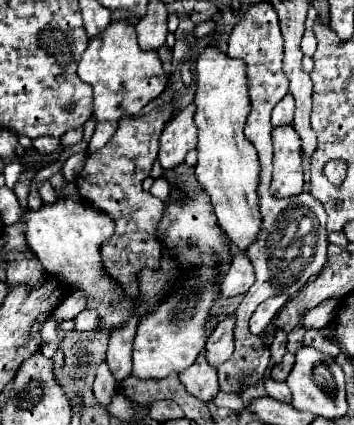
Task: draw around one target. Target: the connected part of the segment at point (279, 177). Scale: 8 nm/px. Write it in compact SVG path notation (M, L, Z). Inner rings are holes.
M292 125L274 127L274 177L270 193L274 197L294 197L302 193L304 171L302 171L302 151L300 137Z

